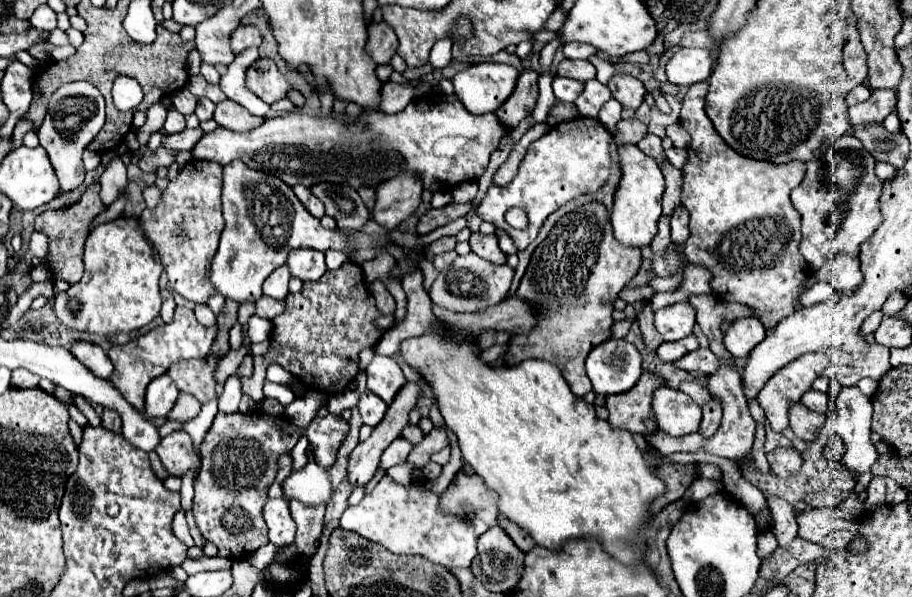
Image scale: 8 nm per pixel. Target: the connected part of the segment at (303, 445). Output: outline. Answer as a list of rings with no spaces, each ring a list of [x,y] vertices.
[[[303,436],[291,450],[291,460],[293,460],[293,468],[291,468],[291,474],[293,472],[299,472],[305,468],[305,464],[309,462],[307,458],[307,446],[309,446],[309,440]]]

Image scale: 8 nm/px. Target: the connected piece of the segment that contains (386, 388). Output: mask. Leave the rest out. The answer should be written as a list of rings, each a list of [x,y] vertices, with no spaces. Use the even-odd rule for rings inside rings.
[[[375,354],[365,372],[367,372],[367,388],[373,394],[377,394],[385,404],[391,404],[395,394],[405,386],[405,376],[393,358]]]

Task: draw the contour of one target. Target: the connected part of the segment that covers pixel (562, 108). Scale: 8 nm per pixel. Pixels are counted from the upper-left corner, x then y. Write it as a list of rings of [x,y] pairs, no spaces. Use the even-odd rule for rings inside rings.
[[[555,100],[555,104],[553,104],[551,110],[549,110],[547,124],[549,124],[549,126],[555,126],[555,124],[569,121],[579,116],[579,110],[577,110],[575,104],[567,104],[567,102],[559,102],[559,100]]]

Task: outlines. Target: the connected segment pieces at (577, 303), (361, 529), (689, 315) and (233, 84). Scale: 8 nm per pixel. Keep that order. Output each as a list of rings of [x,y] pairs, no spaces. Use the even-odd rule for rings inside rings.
[[[589,202],[565,214],[535,248],[517,290],[517,296],[529,300],[541,312],[541,320],[531,332],[511,338],[505,364],[513,366],[527,358],[549,360],[559,366],[571,392],[583,398],[591,390],[585,358],[595,346],[611,338],[613,302],[639,266],[641,250],[615,240],[609,212],[601,202]]]
[[[387,474],[371,494],[367,494],[357,506],[351,506],[343,512],[339,526],[361,534],[375,544],[381,544],[393,554],[423,556],[445,568],[469,568],[477,554],[477,536],[473,526],[459,516],[441,512],[439,494],[425,490],[419,482],[413,482],[411,486],[397,484]]]
[[[689,302],[665,306],[655,312],[655,326],[663,340],[679,340],[691,334],[695,326],[695,310]]]
[[[249,48],[243,50],[241,54],[237,54],[237,58],[233,60],[233,64],[229,66],[227,74],[221,76],[221,90],[225,92],[225,96],[237,104],[241,104],[243,108],[249,110],[249,114],[253,116],[261,116],[265,118],[269,114],[269,104],[261,102],[261,98],[257,98],[253,92],[249,92],[245,88],[245,70],[259,58],[259,48]]]

